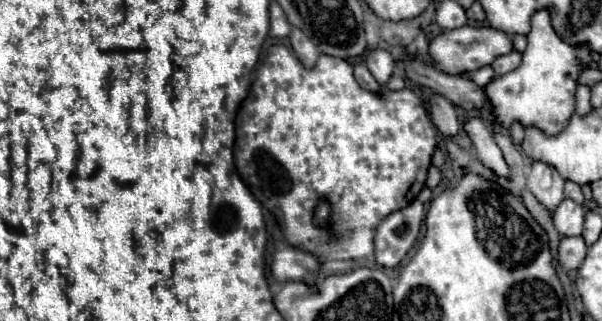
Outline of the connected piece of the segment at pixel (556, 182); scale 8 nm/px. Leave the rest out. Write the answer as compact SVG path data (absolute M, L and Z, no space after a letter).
M533 161L527 187L549 211L555 211L555 207L563 201L563 183L565 179L555 171L555 167L543 161Z

